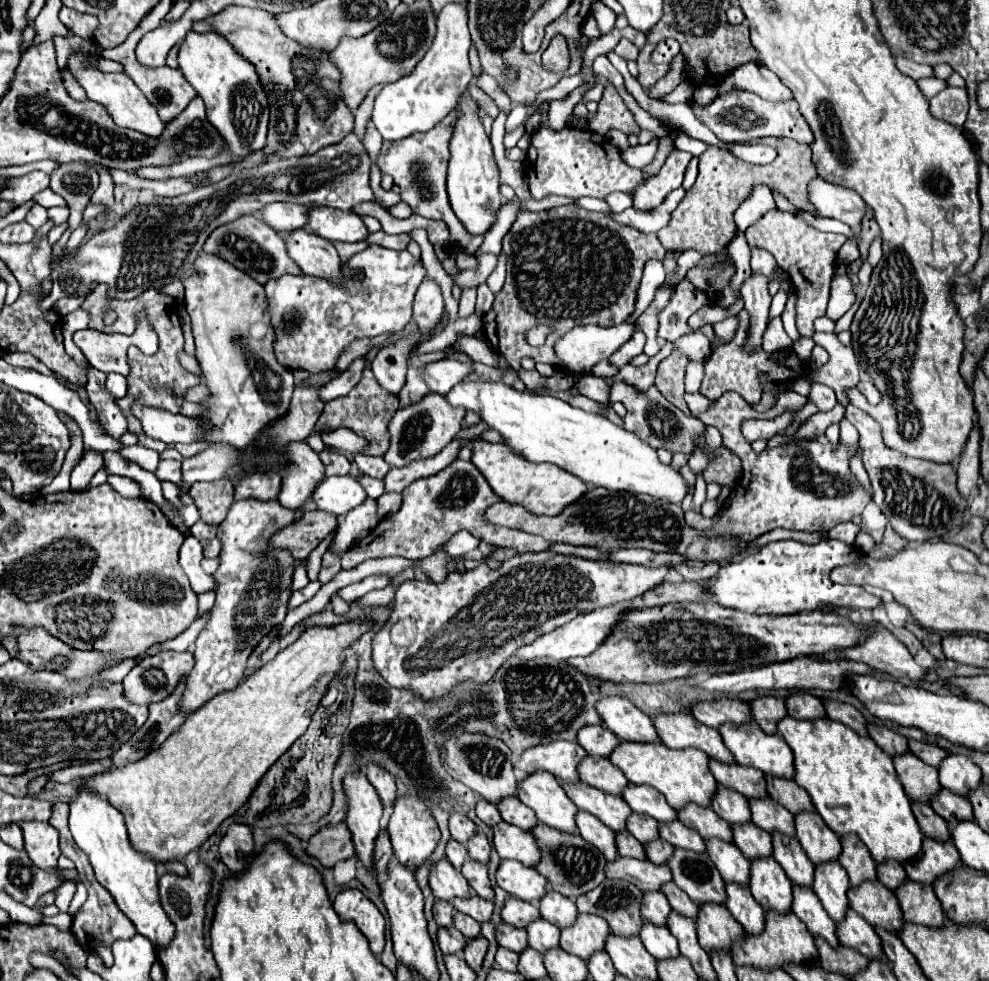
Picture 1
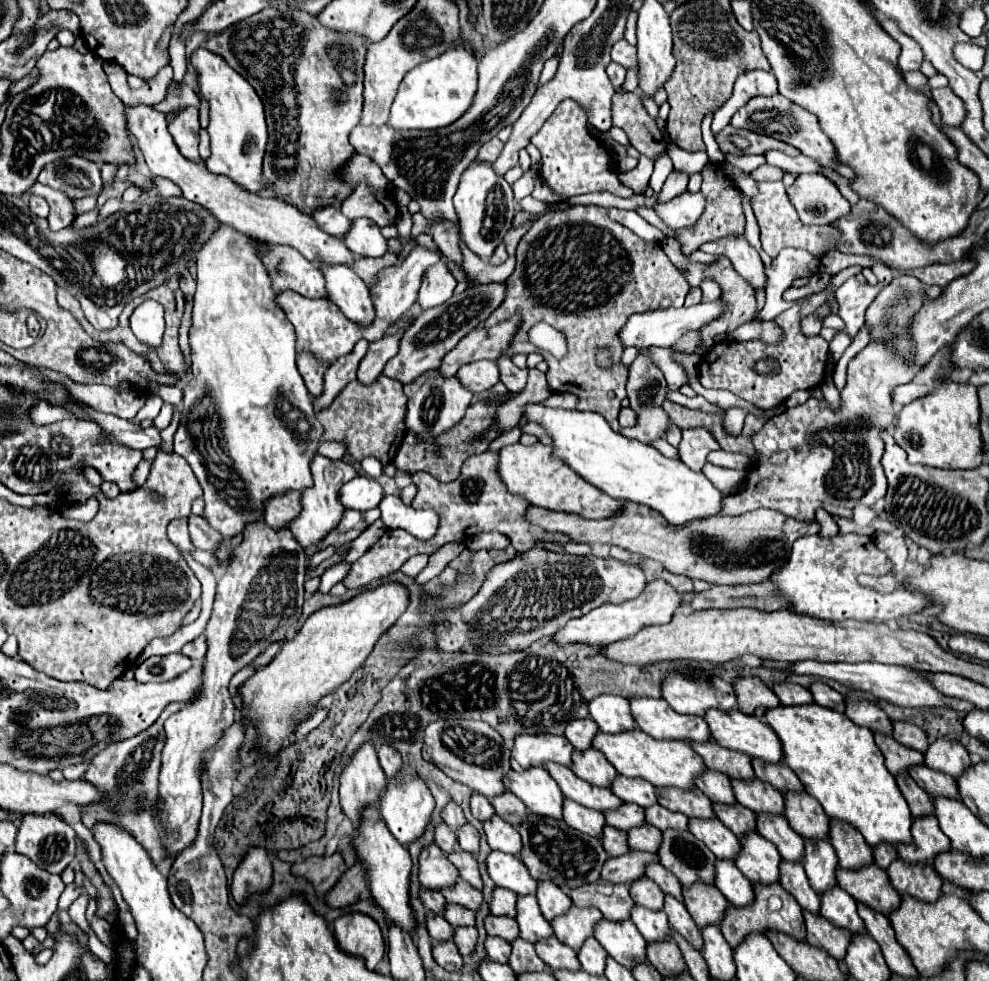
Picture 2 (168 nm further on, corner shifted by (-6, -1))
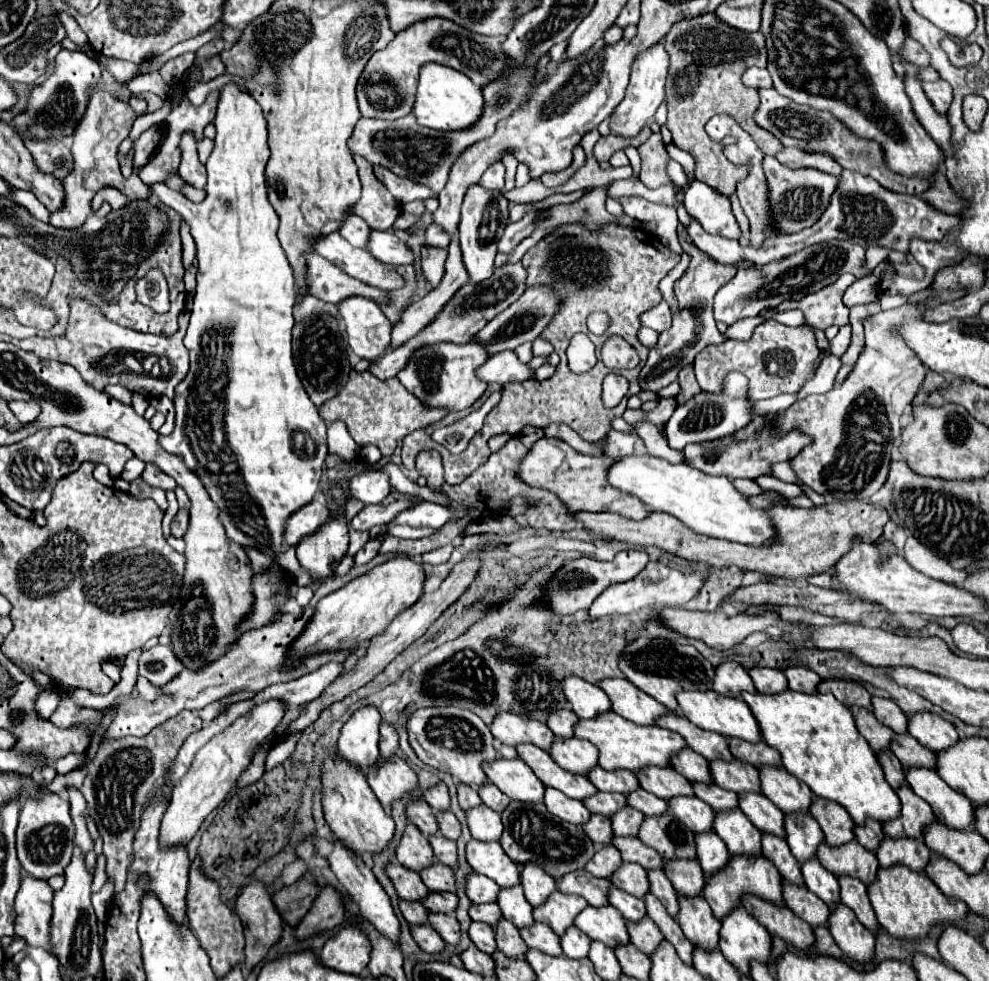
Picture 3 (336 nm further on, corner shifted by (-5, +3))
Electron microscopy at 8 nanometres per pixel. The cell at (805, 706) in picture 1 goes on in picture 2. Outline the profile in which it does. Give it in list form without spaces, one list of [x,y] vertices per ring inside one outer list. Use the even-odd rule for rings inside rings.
[[[776,683],[772,685],[772,691],[778,695],[782,705],[804,705],[804,703],[814,703],[812,693],[806,687],[794,685],[794,683]]]

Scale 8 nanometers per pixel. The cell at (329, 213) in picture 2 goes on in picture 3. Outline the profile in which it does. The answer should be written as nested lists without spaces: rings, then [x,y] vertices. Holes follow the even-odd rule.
[[[349,215],[349,219],[345,219],[341,231],[339,231],[353,247],[359,247],[359,249],[367,249],[367,243],[369,243],[369,233],[371,233],[371,227],[357,215]]]

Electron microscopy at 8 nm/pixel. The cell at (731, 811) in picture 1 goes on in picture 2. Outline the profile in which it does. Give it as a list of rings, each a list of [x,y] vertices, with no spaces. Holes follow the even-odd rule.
[[[706,771],[702,779],[698,779],[698,789],[712,801],[722,805],[736,805],[736,797],[730,785],[730,779],[718,771]]]

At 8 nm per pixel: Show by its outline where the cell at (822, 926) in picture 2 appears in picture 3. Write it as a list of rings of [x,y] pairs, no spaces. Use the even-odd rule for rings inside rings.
[[[785,879],[781,883],[783,883],[785,905],[791,907],[791,911],[795,911],[809,925],[827,925],[827,917],[829,917],[827,903],[823,903],[817,895],[813,895],[809,889],[801,885],[789,883]]]

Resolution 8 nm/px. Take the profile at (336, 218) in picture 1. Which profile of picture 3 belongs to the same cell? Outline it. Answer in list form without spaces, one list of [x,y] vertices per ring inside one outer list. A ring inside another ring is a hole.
[[[373,231],[369,239],[369,253],[389,265],[413,265],[415,261],[411,247],[391,231]]]

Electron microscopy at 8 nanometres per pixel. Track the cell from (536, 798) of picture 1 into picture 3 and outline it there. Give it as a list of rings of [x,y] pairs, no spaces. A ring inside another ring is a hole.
[[[495,759],[481,765],[487,779],[515,801],[541,801],[545,785],[519,759]]]

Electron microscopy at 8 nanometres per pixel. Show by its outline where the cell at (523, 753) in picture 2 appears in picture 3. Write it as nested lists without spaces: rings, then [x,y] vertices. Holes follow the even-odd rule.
[[[511,711],[497,713],[489,729],[495,739],[509,747],[515,747],[519,743],[533,743],[541,749],[549,749],[549,743],[553,743],[555,737],[549,727],[545,727],[545,723],[527,719],[523,715],[513,715]]]

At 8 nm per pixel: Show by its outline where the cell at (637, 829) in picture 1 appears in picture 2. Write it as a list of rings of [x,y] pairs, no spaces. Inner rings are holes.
[[[622,805],[618,811],[610,811],[610,813],[604,813],[606,815],[606,823],[616,827],[616,829],[622,829],[622,831],[630,831],[634,827],[640,827],[646,823],[646,817],[644,817],[644,809],[638,807],[638,805]]]

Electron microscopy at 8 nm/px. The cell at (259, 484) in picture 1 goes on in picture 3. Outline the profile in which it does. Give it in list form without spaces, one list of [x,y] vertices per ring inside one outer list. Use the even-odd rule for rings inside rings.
[[[315,497],[315,501],[309,503],[309,507],[301,507],[301,511],[297,511],[297,515],[291,515],[289,523],[285,523],[287,545],[297,547],[303,537],[315,533],[321,525],[327,523],[327,519],[329,519],[329,509],[325,501],[321,497]]]

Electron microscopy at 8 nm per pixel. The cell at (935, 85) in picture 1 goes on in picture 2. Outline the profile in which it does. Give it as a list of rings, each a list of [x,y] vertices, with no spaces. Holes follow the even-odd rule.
[[[920,71],[904,73],[904,79],[908,81],[908,85],[912,85],[914,89],[922,89],[922,87],[928,87],[928,77]]]

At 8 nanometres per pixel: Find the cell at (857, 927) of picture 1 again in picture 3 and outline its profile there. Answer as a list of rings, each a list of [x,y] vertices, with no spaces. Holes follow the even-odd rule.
[[[809,859],[801,865],[801,875],[809,891],[813,891],[819,899],[823,899],[827,905],[839,903],[839,883],[833,873],[825,871],[817,859]]]

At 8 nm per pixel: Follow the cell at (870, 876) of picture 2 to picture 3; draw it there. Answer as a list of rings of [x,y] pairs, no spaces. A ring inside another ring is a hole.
[[[855,839],[851,843],[843,843],[843,847],[829,847],[823,841],[817,847],[817,859],[833,875],[839,875],[839,873],[851,875],[861,879],[865,885],[869,885],[875,879],[879,869],[875,853],[867,851]]]

